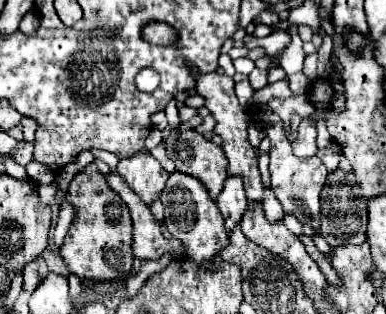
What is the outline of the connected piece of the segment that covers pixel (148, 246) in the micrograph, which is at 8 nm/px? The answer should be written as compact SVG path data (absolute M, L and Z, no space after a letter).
M118 173L106 175L106 181L108 181L108 187L122 197L122 201L130 211L132 227L134 227L134 235L132 235L134 257L144 261L144 259L160 259L164 253L173 251L184 254L184 246L178 239L162 237L162 229L154 221L150 209L140 201L140 197L134 191L126 187L126 183L122 181L122 177L118 177Z

